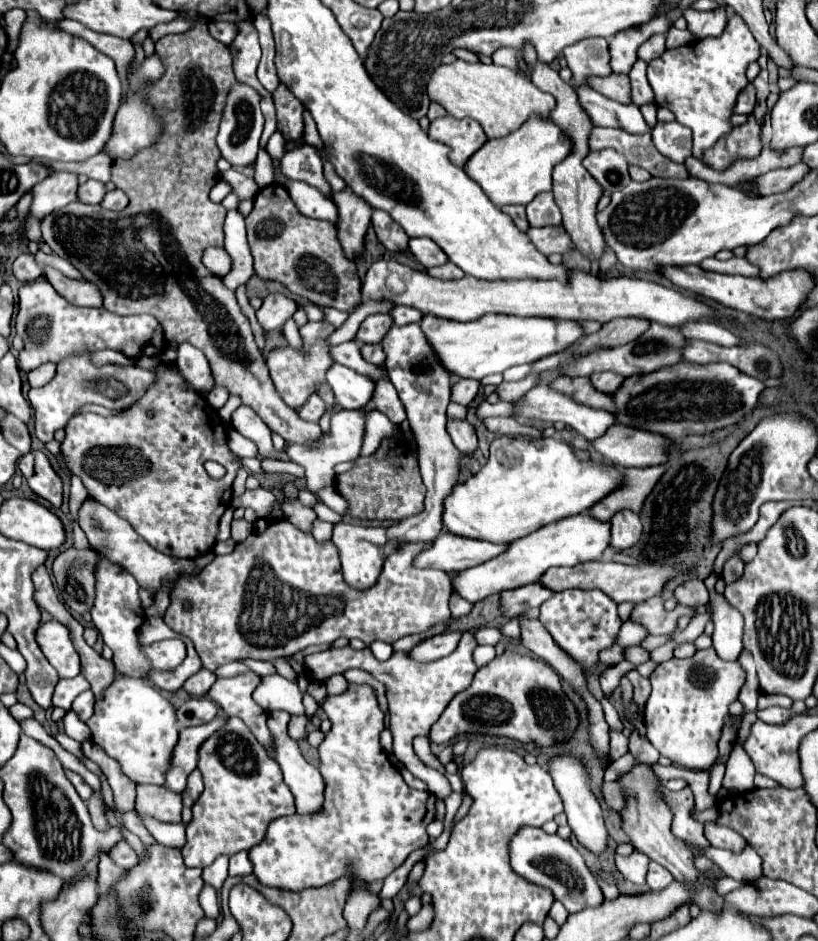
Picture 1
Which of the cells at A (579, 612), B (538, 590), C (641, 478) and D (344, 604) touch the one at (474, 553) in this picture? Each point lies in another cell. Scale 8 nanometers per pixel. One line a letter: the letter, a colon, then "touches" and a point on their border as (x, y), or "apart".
A: apart
B: apart
C: apart
D: touches (427, 567)

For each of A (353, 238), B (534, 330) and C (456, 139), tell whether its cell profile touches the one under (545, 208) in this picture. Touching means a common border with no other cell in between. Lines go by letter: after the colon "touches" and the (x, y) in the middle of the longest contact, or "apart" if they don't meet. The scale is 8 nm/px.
A: apart
B: apart
C: apart

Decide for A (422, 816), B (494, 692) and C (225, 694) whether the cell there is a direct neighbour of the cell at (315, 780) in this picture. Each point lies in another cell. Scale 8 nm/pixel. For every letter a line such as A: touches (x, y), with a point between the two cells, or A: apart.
A: touches (323, 796)
B: apart
C: touches (271, 736)

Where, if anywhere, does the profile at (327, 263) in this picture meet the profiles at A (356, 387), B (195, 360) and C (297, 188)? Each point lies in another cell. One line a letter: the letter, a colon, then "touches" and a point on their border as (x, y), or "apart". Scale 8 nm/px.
A: apart
B: apart
C: touches (305, 214)

